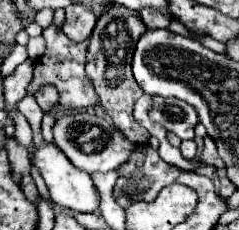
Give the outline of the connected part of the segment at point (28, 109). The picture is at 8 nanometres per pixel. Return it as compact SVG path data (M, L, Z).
M27 94L17 103L17 108L25 116L31 126L33 131L33 144L36 147L43 145L45 140L41 133L41 121L44 113L37 104L35 98Z

